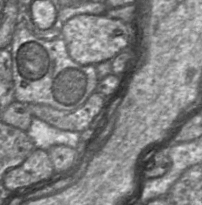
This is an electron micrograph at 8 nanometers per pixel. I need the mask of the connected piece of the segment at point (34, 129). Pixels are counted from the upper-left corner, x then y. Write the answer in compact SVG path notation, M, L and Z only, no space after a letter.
M34 116L26 133L36 149L48 150L54 145L67 145L79 151L84 144L81 132L58 129Z

